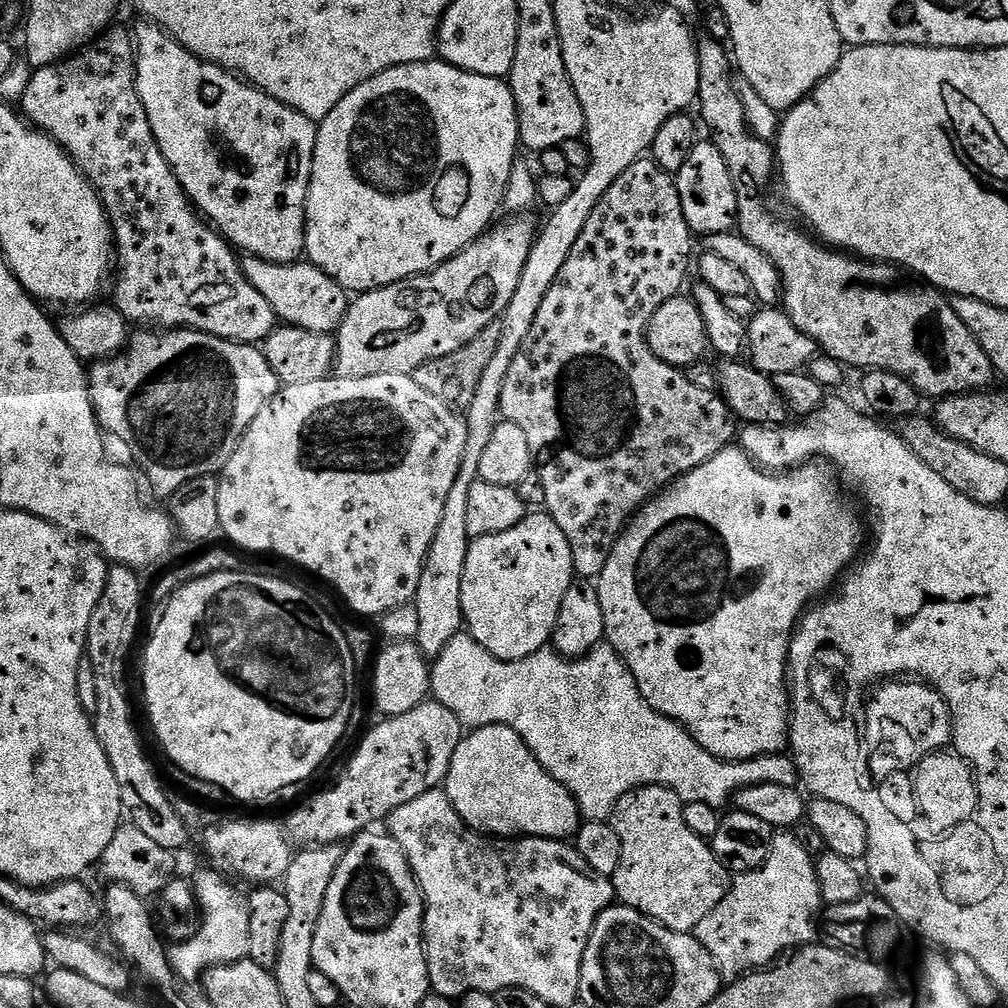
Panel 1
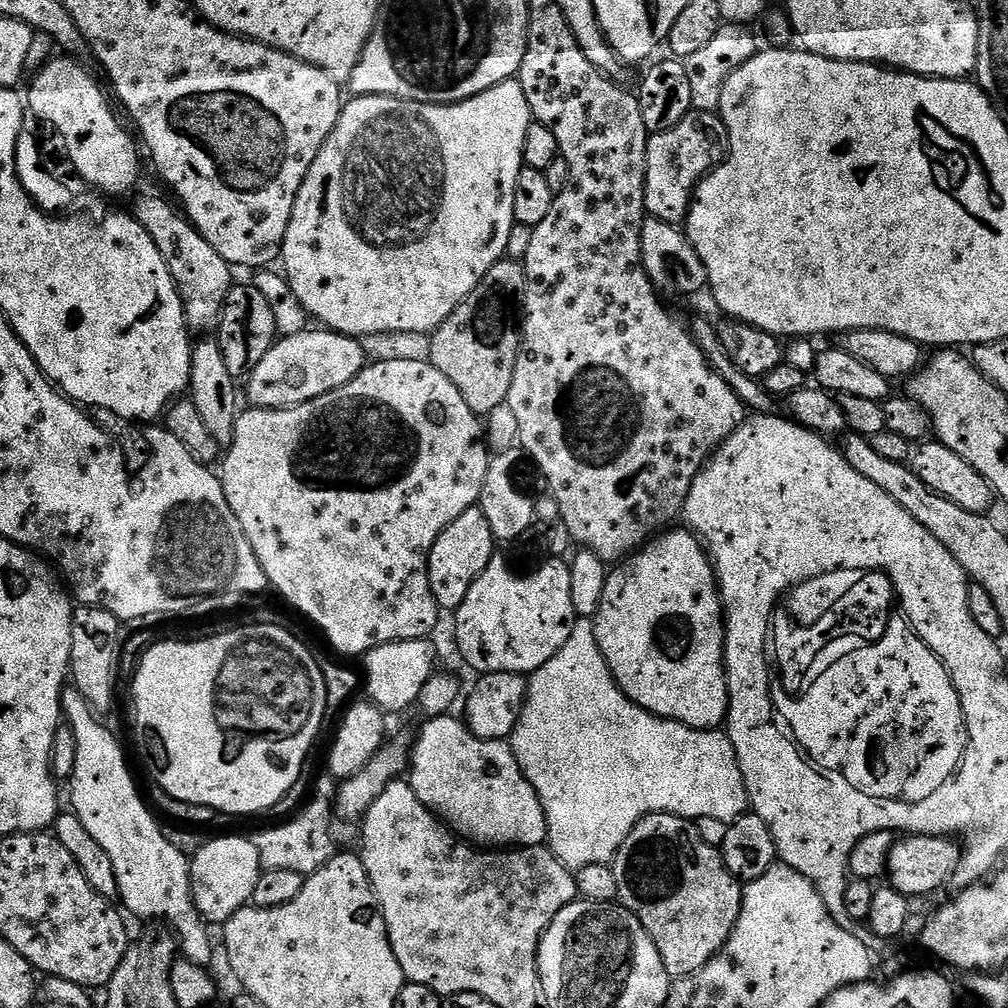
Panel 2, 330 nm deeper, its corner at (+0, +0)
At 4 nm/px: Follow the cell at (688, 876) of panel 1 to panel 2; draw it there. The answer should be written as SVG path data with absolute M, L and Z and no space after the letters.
M653 812L644 817L622 842L611 863L614 879L618 881L616 900L630 910L642 922L642 926L654 938L658 954L666 966L669 977L689 976L706 966L726 946L730 934L740 917L742 906L741 881L730 874L720 850L706 846L702 834L698 834L695 823L683 816L671 816L665 812Z

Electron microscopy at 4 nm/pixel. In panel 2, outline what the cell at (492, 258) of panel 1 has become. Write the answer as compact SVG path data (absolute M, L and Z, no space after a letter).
M319 330L320 332L296 332L293 336L277 339L276 343L272 345L272 349L266 354L266 358L262 358L262 362L258 362L258 366L252 369L246 377L246 383L248 383L248 400L247 403L254 408L293 408L298 406L302 402L310 402L314 398L318 398L322 394L327 392L333 392L336 388L346 386L350 381L356 377L359 372L366 367L366 359L364 360L364 348L359 339L344 336L341 332L333 332L331 330Z

